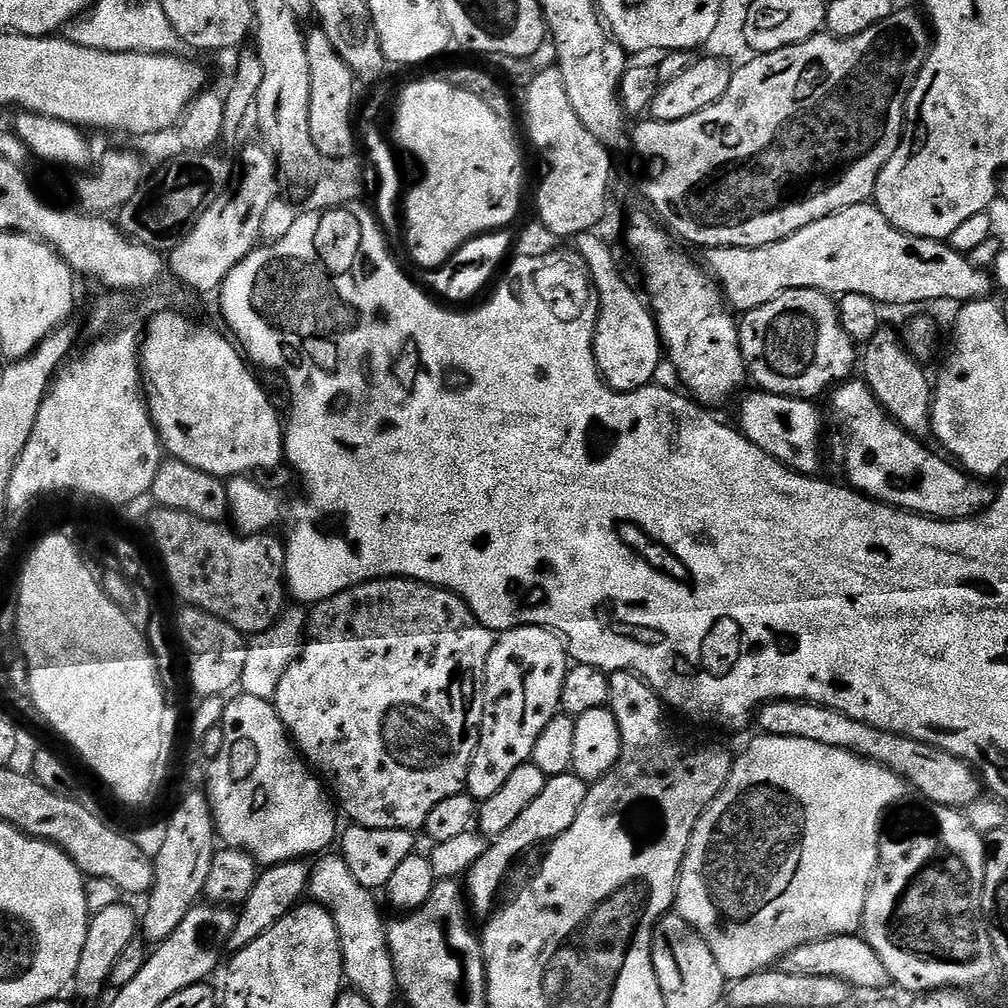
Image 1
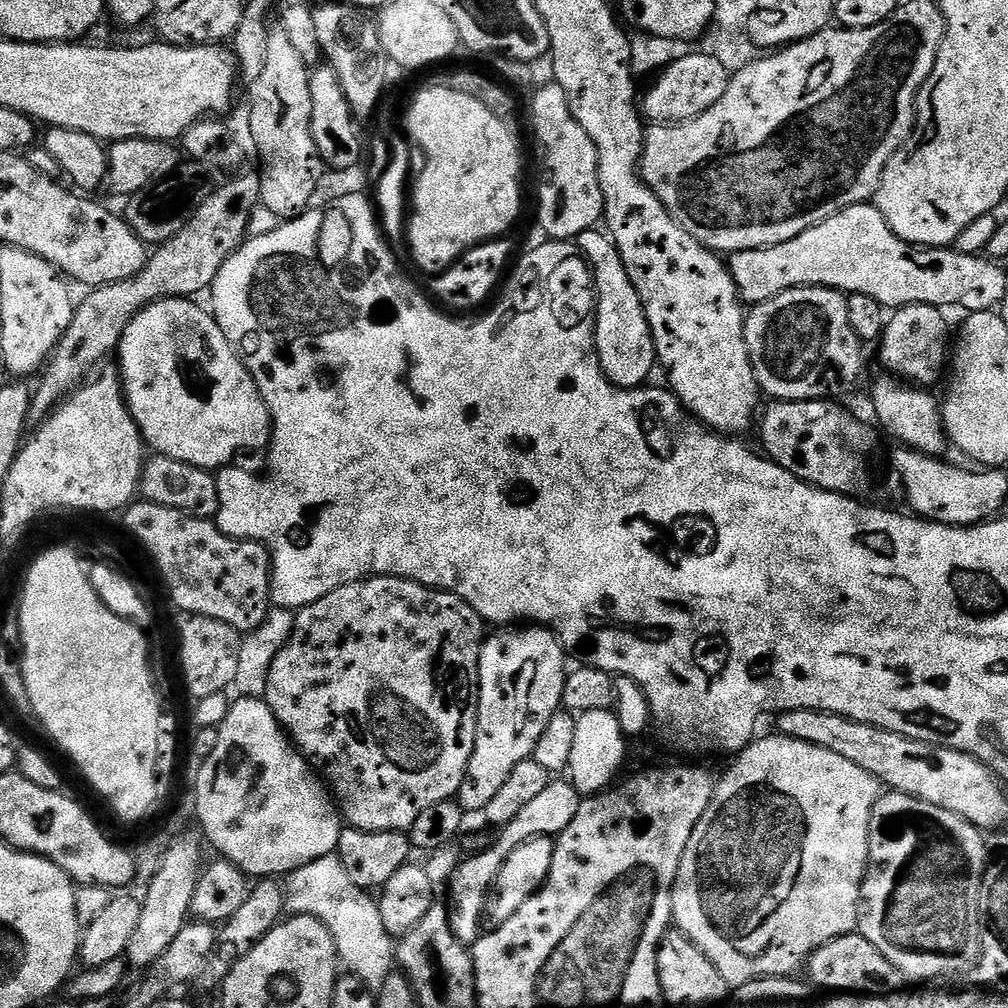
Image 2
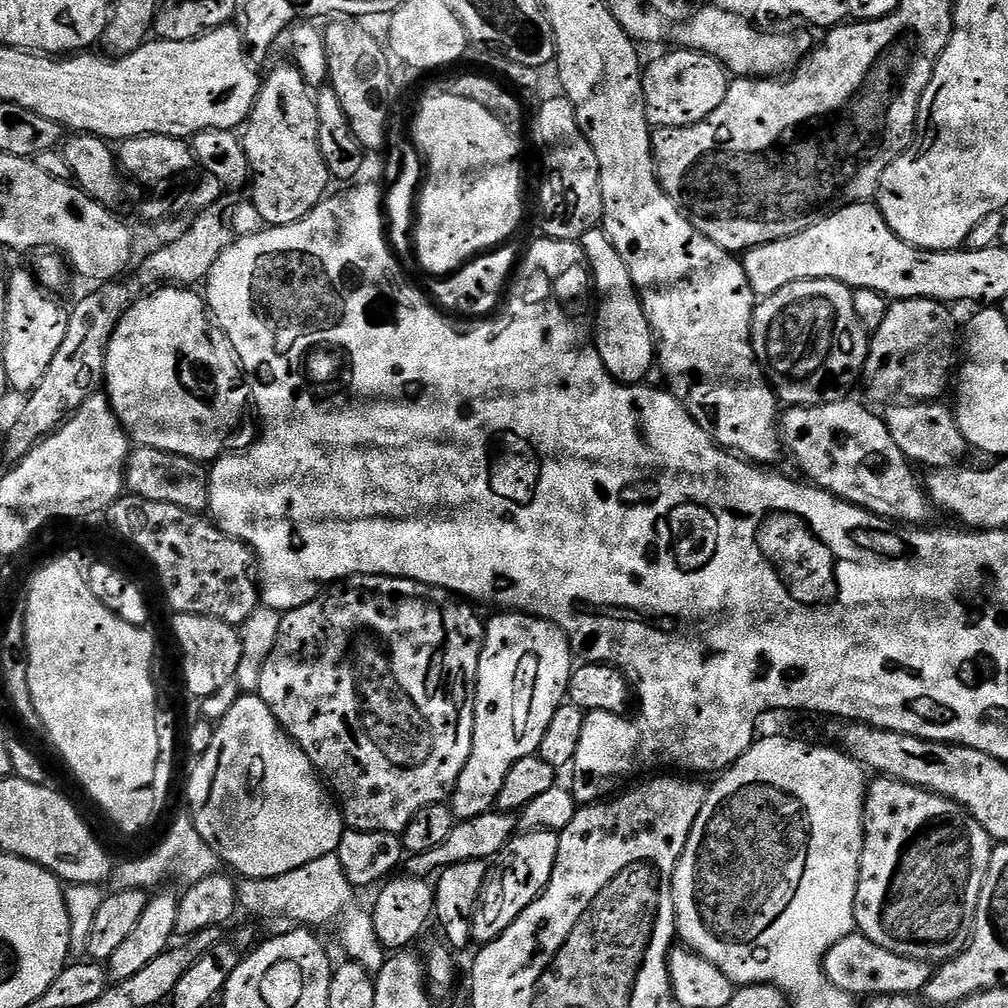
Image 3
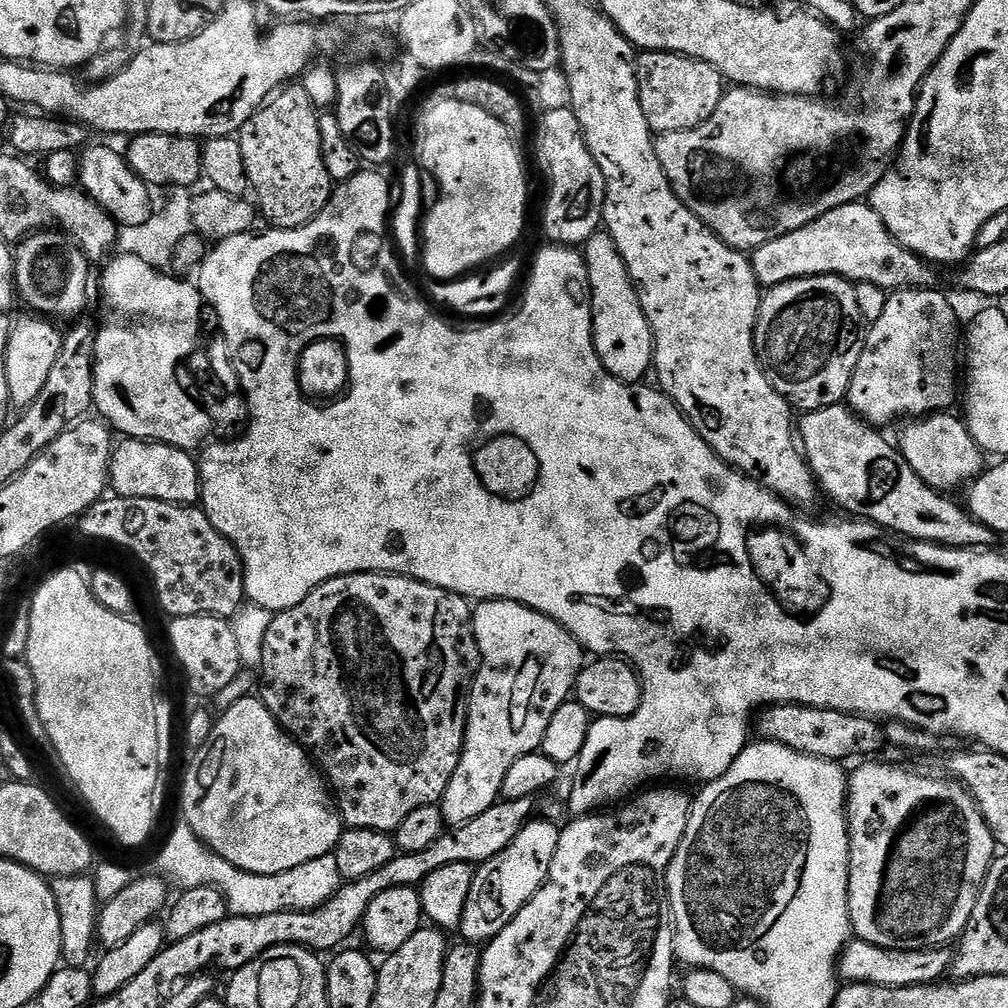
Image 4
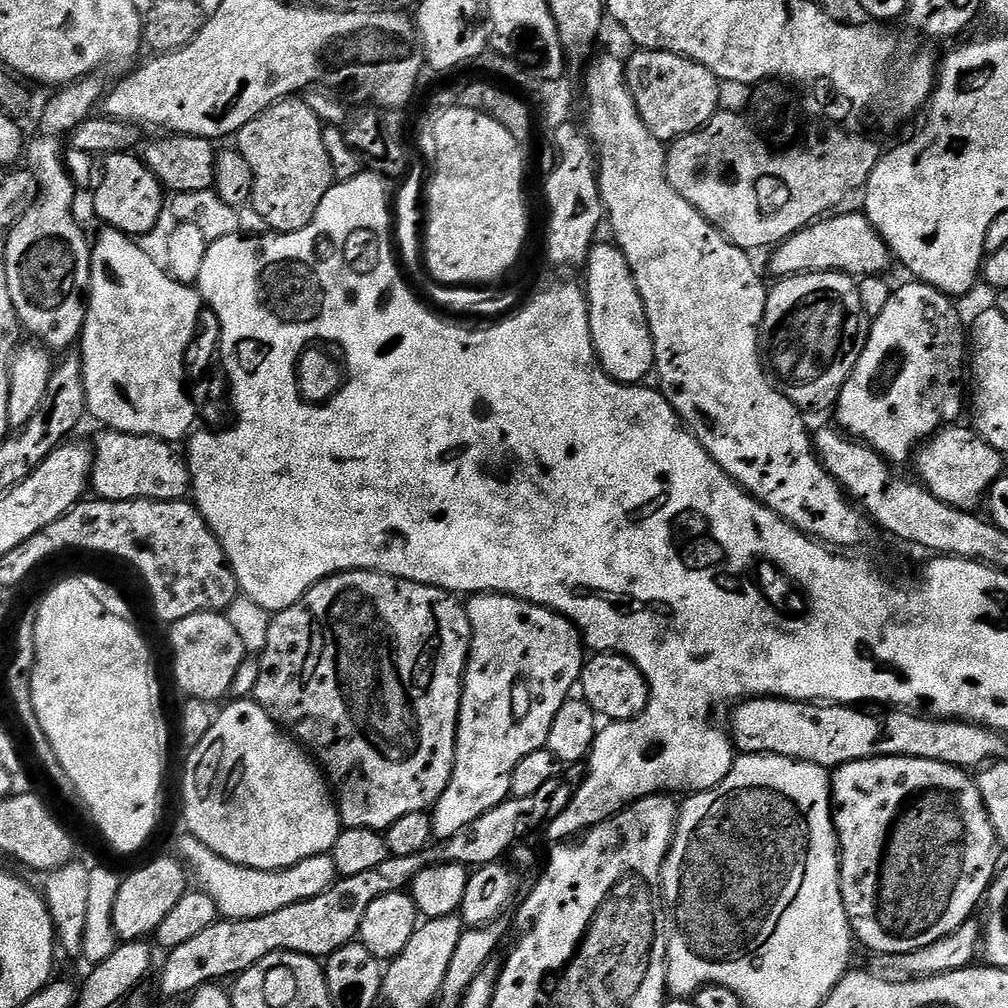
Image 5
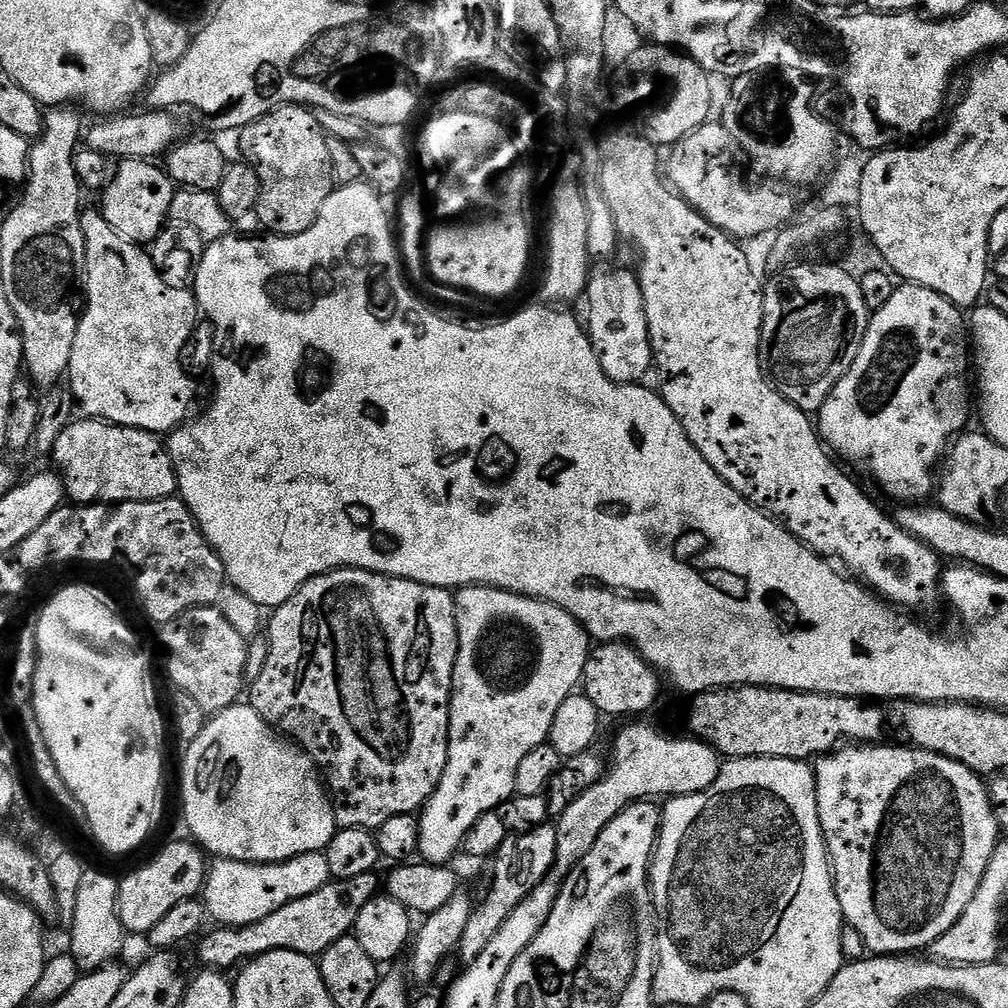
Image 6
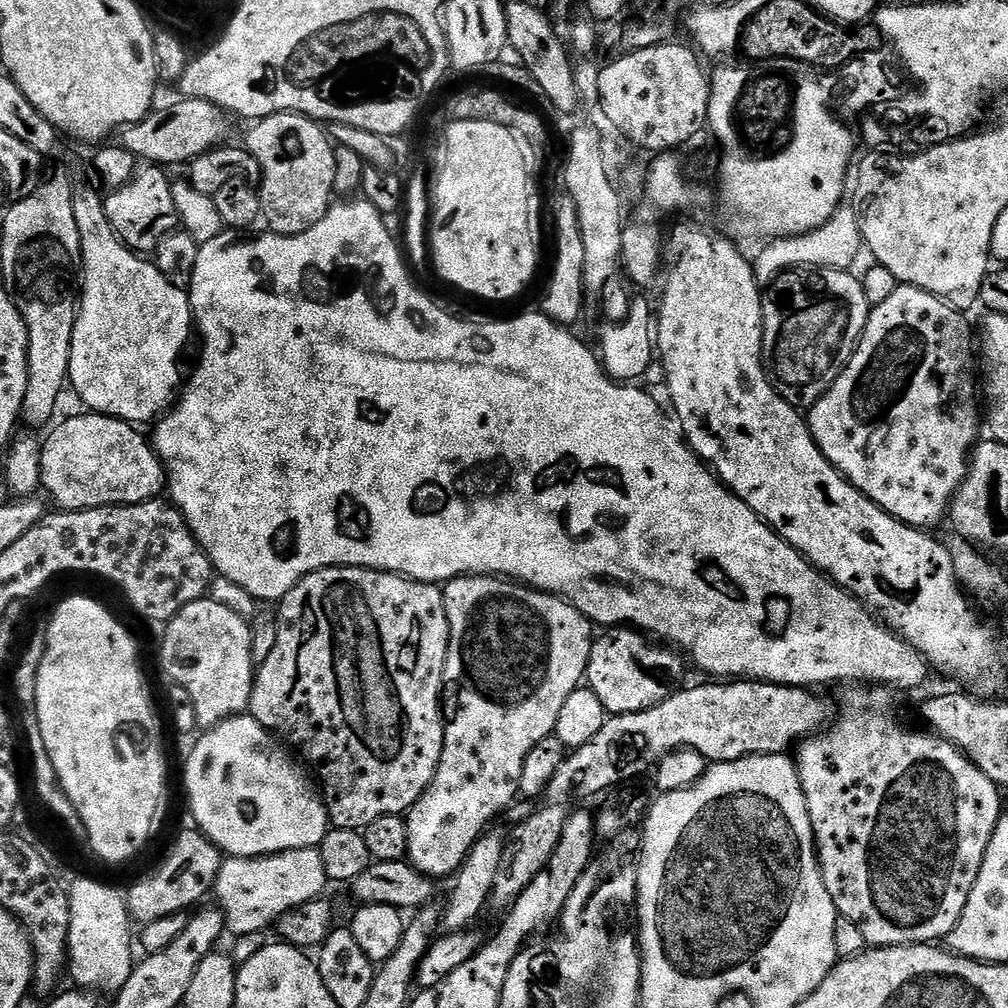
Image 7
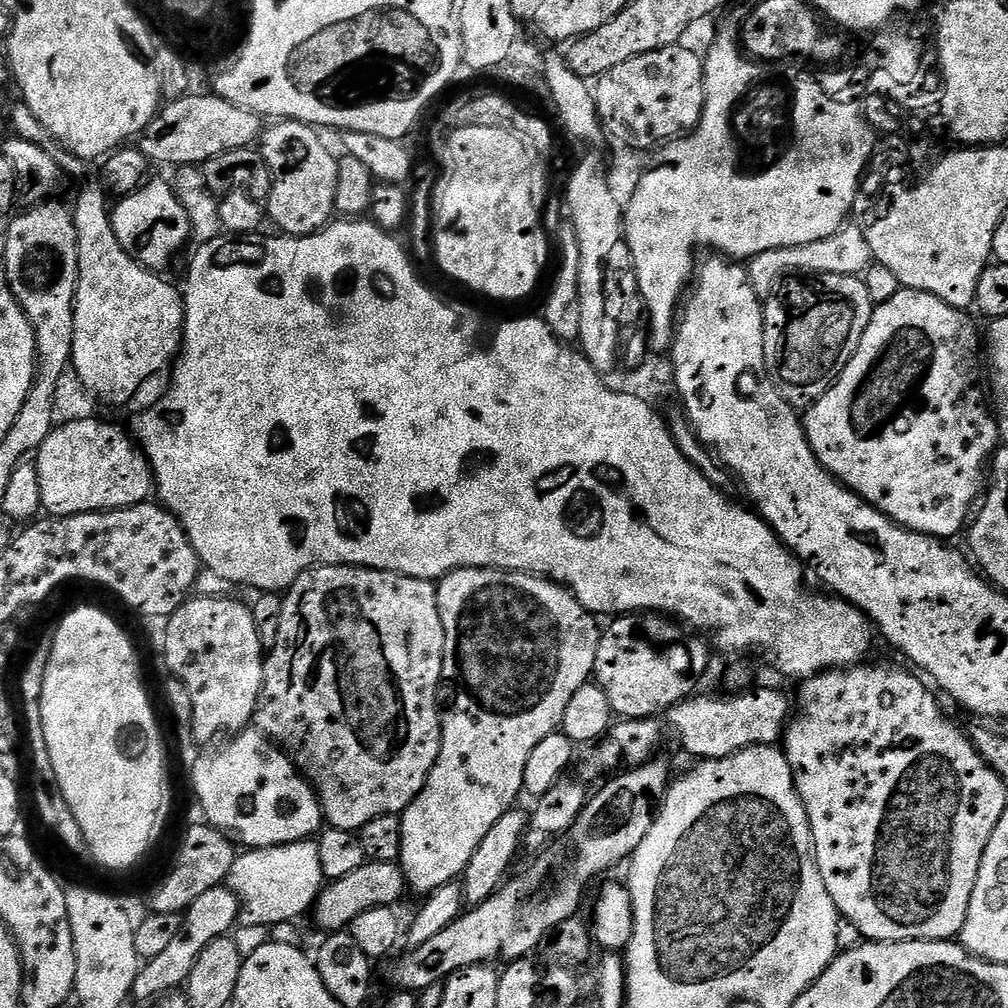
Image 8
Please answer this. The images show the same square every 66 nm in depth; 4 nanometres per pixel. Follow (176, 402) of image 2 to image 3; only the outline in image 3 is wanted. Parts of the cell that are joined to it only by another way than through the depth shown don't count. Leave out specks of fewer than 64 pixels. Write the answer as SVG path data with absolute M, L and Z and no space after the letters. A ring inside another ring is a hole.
M184 286L157 287L151 294L141 296L125 312L108 343L102 384L108 387L108 402L120 419L120 425L137 445L201 462L211 462L225 451L224 443L232 427L243 418L244 407L250 404L250 393L228 335L214 323L201 293L199 296L196 290ZM192 364L201 364L206 371L212 372L209 388L188 376Z

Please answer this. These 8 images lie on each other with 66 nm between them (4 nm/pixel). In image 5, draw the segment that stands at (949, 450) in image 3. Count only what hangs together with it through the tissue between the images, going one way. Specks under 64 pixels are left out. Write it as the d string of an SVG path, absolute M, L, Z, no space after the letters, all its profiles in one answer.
M945 426L927 442L921 443L914 456L914 465L916 464L917 470L920 471L919 483L923 484L930 494L934 494L934 498L938 498L955 508L961 508L963 512L970 512L979 509L979 504L981 507L988 489L992 487L995 480L1005 475L1005 457L997 448L981 440L979 434L971 427L960 427Z

